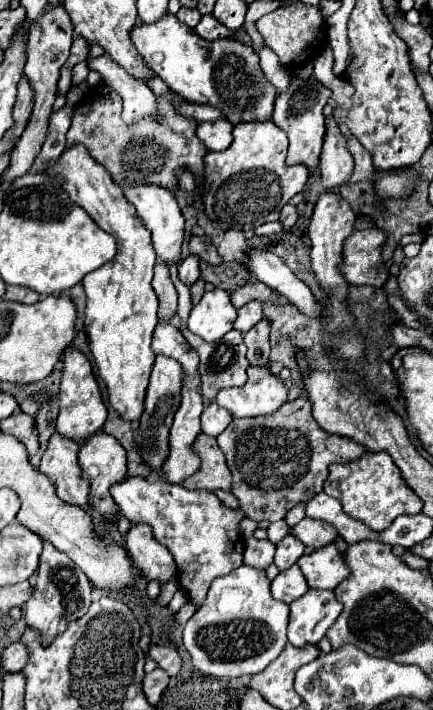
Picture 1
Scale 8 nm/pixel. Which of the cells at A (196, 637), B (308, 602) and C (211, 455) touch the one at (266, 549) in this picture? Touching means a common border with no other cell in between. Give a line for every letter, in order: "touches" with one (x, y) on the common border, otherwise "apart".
A: touches (254, 567)
B: apart
C: apart

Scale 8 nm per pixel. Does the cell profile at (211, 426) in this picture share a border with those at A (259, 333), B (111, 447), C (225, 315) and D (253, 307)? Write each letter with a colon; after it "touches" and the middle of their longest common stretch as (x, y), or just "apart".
A: apart
B: apart
C: apart
D: apart

